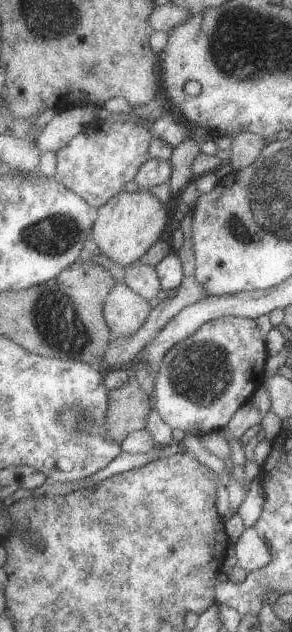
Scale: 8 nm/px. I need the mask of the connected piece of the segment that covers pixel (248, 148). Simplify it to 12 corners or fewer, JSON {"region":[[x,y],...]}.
{"region":[[242,132],[233,139],[236,171],[256,164],[270,143],[261,134]]}

